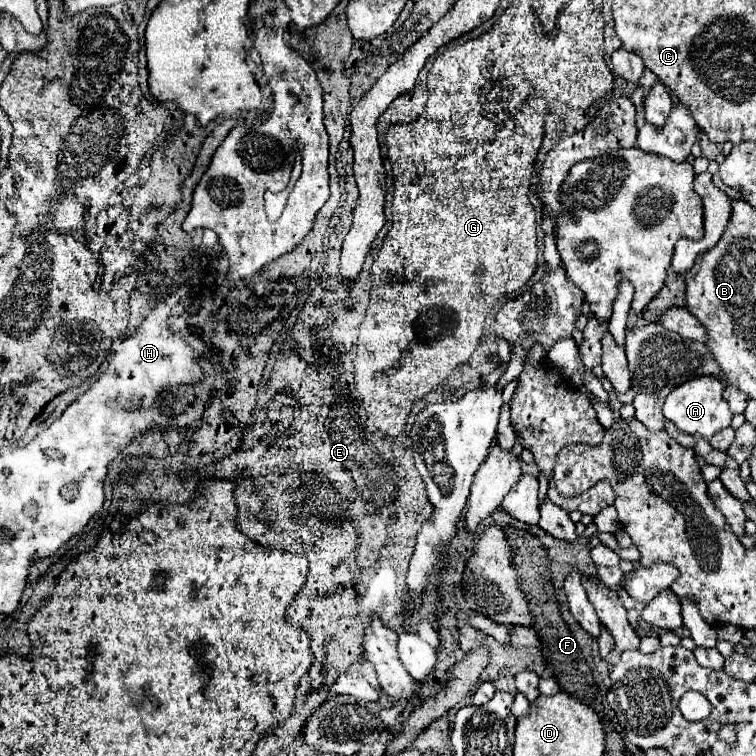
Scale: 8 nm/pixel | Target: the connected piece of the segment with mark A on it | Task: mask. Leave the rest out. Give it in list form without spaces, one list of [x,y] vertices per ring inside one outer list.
[[[695,377],[673,389],[663,405],[665,419],[673,421],[679,431],[687,435],[701,435],[705,439],[711,439],[715,433],[731,425],[733,413],[729,409],[729,403],[723,399],[725,385],[717,377]]]

